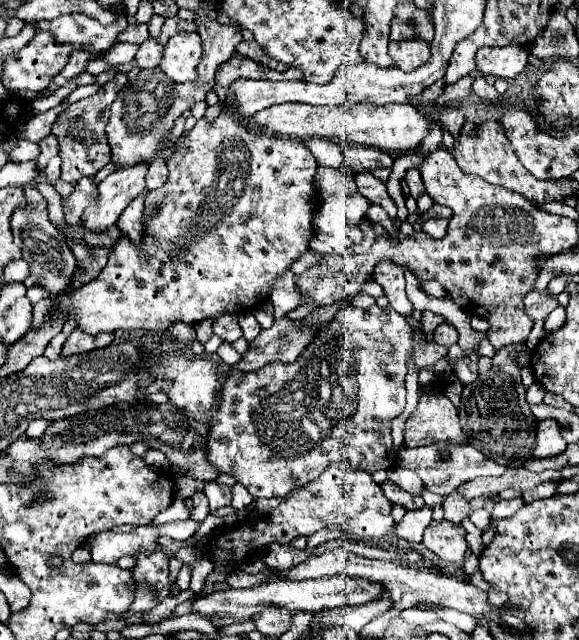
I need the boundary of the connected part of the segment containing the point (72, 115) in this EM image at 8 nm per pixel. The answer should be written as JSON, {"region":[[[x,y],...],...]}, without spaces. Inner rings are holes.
{"region":[[[118,74],[114,80],[106,82],[94,96],[82,98],[78,102],[66,106],[66,110],[60,112],[60,116],[52,124],[52,134],[60,142],[60,152],[58,152],[58,156],[62,158],[62,176],[60,178],[64,182],[76,184],[80,178],[94,176],[98,170],[102,170],[110,162],[106,124],[108,124],[108,116],[110,116],[110,104],[116,100],[116,92],[124,86],[124,82],[122,84],[118,82],[118,78],[122,78],[126,82],[126,78]]]}

